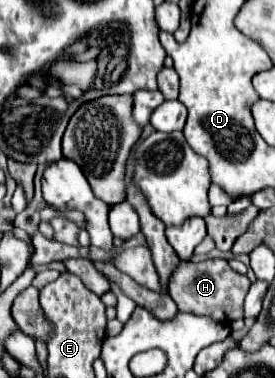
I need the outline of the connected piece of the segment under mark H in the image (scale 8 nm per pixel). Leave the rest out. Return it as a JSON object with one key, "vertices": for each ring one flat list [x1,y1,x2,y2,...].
{"vertices":[[211,258,197,264,181,260,169,276,169,294,177,302,179,312,209,316,225,324,243,316,243,300,249,286,249,278,231,270,223,258]]}

